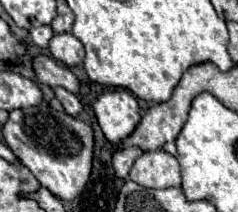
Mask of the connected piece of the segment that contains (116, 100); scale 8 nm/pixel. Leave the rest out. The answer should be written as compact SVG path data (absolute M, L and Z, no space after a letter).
M126 89L102 93L94 103L94 113L102 133L114 145L128 137L140 121L138 99Z

